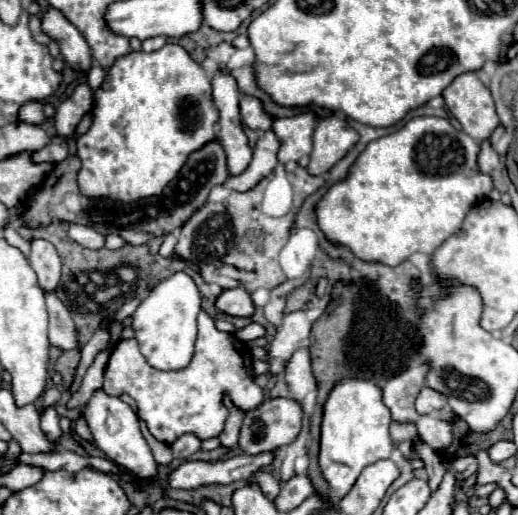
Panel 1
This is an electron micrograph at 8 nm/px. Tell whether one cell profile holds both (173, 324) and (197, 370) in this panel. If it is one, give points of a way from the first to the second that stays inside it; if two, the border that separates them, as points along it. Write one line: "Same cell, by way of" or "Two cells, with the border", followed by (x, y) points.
Two cells, with the border (149, 363), (160, 371), (183, 369), (190, 364), (197, 339), (197, 318), (201, 310)

